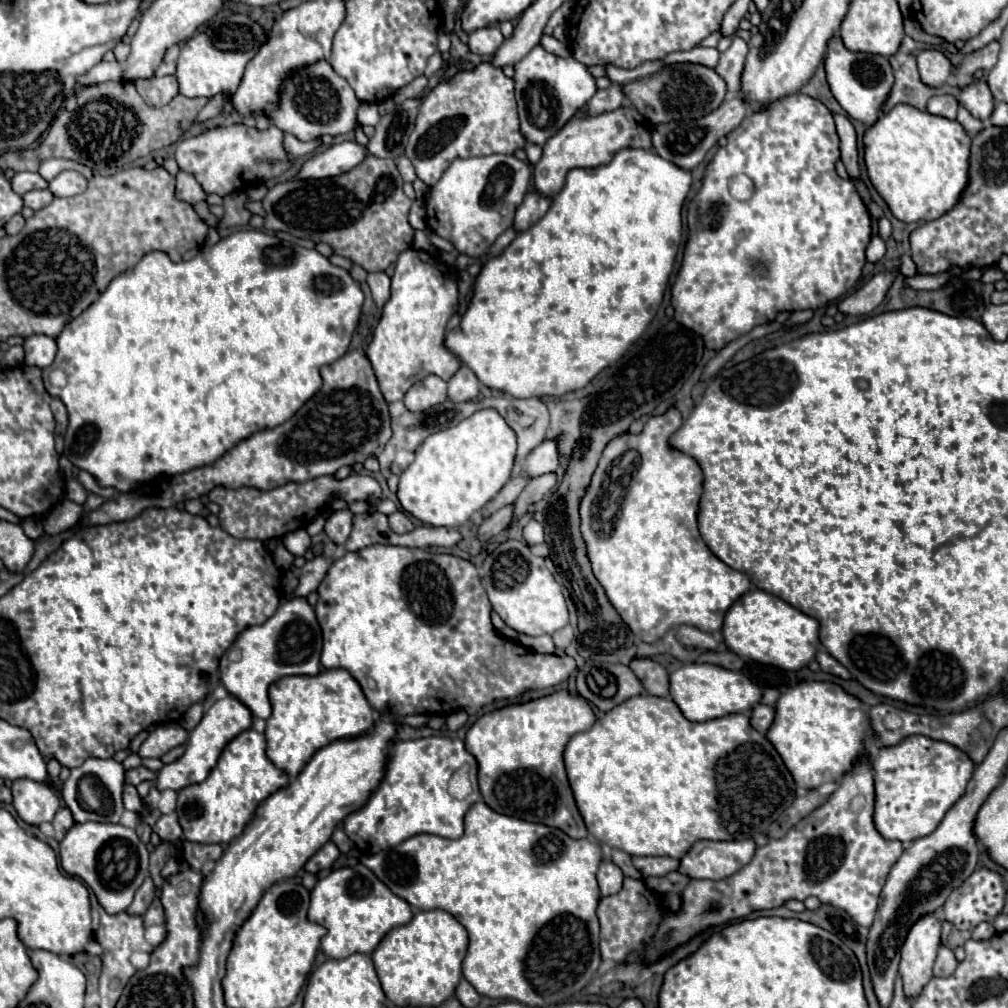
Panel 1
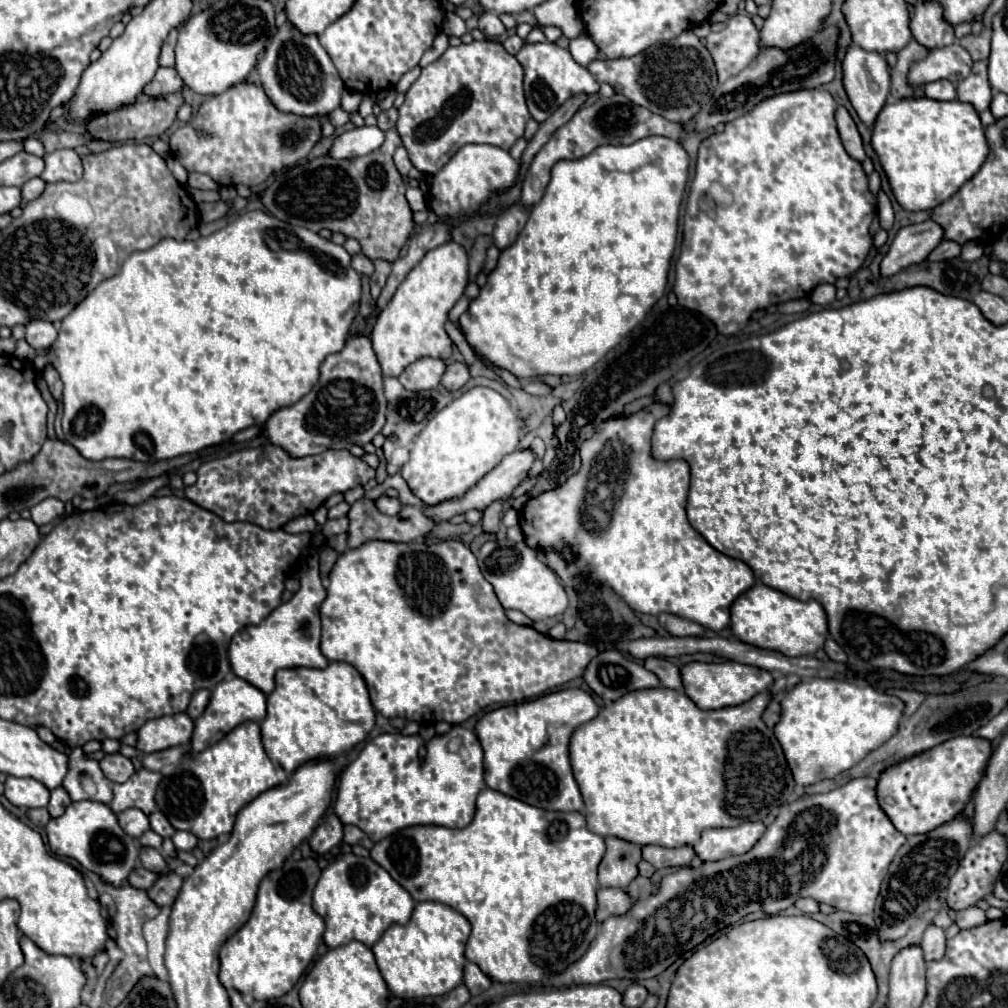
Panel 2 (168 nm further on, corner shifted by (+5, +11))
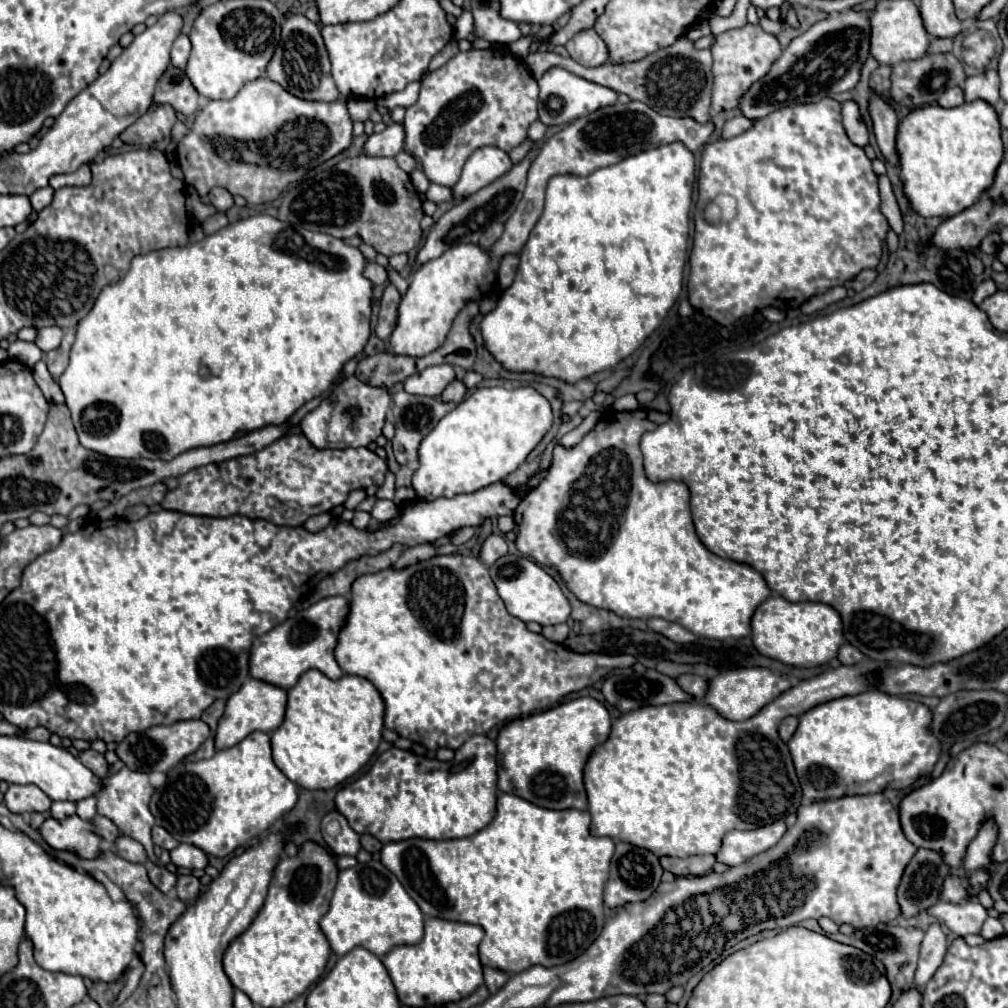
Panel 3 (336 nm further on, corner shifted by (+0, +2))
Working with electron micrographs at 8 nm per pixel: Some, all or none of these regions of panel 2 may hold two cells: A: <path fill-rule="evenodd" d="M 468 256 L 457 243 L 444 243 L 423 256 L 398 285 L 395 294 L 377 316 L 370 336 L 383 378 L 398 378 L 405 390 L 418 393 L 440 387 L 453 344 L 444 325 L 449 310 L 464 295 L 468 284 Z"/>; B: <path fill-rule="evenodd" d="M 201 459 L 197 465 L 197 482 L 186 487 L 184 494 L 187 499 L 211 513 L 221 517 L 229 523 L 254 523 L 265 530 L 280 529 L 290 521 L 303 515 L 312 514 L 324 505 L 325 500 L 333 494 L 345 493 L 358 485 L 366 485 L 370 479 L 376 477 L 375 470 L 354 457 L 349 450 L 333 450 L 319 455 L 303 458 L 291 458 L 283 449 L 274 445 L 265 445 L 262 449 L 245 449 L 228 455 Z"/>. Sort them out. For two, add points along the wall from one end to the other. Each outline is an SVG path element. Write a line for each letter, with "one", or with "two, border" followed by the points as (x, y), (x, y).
A: two, border (445, 362), (440, 358), (424, 356), (411, 362), (400, 373), (398, 378)
B: one

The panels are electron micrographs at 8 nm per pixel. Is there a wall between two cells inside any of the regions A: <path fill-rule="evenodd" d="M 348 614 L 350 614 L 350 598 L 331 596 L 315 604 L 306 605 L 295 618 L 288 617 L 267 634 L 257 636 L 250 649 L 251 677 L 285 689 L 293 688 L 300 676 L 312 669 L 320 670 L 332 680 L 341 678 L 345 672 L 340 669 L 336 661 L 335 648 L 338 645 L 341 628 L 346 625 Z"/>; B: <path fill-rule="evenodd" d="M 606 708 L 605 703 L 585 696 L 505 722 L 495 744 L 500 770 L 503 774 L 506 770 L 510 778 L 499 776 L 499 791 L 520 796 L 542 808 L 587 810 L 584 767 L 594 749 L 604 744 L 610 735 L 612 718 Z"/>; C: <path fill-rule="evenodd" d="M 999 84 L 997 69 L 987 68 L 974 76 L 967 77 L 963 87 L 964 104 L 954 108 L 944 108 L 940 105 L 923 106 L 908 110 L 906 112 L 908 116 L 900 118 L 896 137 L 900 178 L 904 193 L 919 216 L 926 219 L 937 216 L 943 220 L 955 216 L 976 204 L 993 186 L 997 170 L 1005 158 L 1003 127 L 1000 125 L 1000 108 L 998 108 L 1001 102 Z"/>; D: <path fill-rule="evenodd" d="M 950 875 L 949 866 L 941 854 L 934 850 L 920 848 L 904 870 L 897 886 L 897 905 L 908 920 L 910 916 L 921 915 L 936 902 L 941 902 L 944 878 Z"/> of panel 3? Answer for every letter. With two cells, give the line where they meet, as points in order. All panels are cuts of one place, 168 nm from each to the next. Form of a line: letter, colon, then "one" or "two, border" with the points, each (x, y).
A: one
B: one
C: two, border (965, 102), (980, 98), (997, 106)
D: one

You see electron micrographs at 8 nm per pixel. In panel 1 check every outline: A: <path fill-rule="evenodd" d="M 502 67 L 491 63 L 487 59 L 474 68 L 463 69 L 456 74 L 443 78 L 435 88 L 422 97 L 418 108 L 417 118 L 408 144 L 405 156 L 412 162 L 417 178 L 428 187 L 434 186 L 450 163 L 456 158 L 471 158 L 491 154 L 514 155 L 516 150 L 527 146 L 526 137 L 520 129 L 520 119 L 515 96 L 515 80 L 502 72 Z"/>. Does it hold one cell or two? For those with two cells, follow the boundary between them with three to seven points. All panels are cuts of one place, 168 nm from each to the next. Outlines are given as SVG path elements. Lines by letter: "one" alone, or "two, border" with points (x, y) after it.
A: one

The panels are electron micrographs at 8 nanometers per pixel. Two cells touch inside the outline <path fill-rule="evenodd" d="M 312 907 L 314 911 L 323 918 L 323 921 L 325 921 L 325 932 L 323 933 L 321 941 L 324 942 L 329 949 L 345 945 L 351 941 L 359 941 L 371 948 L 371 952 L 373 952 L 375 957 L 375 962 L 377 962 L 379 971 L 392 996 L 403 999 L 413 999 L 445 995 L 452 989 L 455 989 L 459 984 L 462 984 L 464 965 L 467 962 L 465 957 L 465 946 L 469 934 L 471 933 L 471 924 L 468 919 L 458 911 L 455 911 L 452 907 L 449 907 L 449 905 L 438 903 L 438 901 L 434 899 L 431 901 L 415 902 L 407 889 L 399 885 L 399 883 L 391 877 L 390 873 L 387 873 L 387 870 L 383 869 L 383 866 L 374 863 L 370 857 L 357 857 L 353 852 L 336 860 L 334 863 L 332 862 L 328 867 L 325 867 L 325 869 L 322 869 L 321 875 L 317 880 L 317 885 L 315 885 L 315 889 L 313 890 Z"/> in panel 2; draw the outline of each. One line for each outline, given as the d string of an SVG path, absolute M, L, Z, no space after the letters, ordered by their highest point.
M354 852L322 869L312 895L312 907L325 921L321 941L329 949L351 941L359 941L371 948L390 925L409 922L415 905L407 889L399 885L383 866L374 863L370 857L357 857Z
M437 900L416 902L409 922L390 925L383 936L371 947L379 971L394 997L413 999L420 997L439 996L449 993L463 982L465 946L471 933L471 924L465 916L449 905L438 903Z

